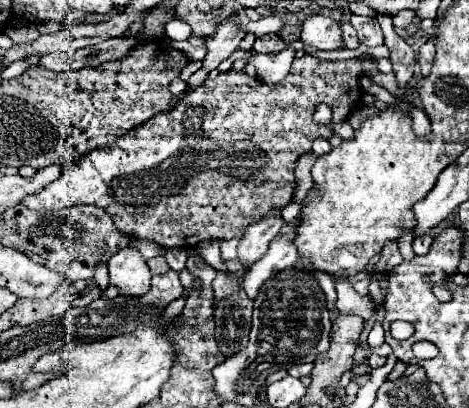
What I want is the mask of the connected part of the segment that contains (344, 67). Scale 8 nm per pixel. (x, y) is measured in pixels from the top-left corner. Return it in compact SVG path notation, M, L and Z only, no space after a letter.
M302 56L294 60L288 76L278 84L266 84L247 76L244 70L233 68L218 74L214 80L206 78L196 90L178 100L170 112L150 118L114 144L86 154L80 162L66 164L58 180L42 192L26 196L22 204L30 210L64 210L92 204L102 208L122 234L154 240L164 248L190 250L204 240L240 238L246 226L262 218L270 208L290 204L296 186L296 160L310 152L316 138L332 136L328 126L312 120L316 106L328 104L334 122L346 120L362 98L358 80L366 68L376 68L376 64L372 60L322 62L314 56Z

